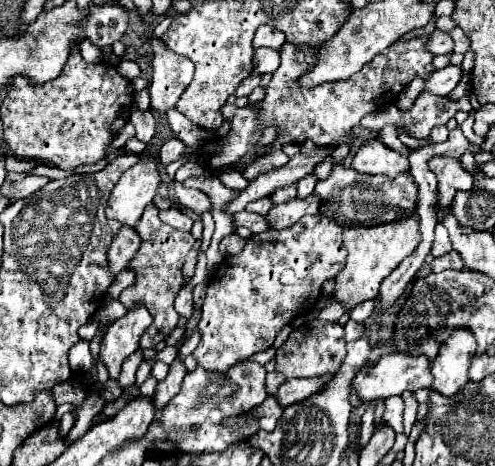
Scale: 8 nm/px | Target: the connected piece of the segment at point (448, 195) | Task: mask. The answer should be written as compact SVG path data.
M434 156L430 162L428 162L430 170L436 174L438 178L438 206L440 208L450 208L452 206L452 200L454 200L454 194L458 190L472 190L472 174L468 174L460 164L458 160L454 158L440 158L440 156Z

